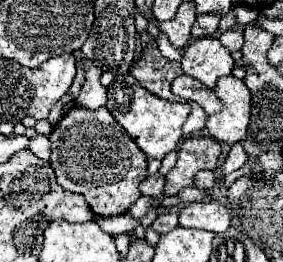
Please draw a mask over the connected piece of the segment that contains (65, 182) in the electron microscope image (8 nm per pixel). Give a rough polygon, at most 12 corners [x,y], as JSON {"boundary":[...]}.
{"boundary":[[72,106],[48,138],[58,184],[126,214],[146,156],[106,106]]}

